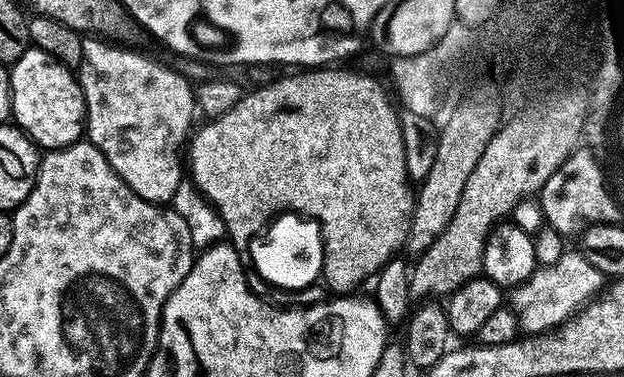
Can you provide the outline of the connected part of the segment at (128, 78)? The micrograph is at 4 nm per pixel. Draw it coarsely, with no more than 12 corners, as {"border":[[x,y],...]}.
{"border":[[92,35],[87,139],[131,191],[172,202],[195,89]]}

